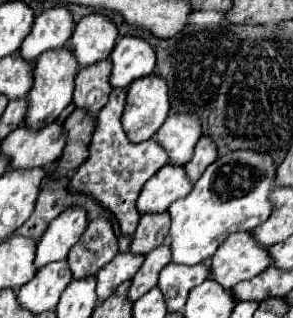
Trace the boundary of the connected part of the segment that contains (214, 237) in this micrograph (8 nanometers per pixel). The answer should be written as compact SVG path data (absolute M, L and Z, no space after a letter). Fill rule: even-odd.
M235 150L209 164L193 190L169 206L171 230L167 242L171 244L173 262L189 266L205 262L231 232L253 230L263 224L273 210L269 194L273 190L275 176L277 166L267 152Z

